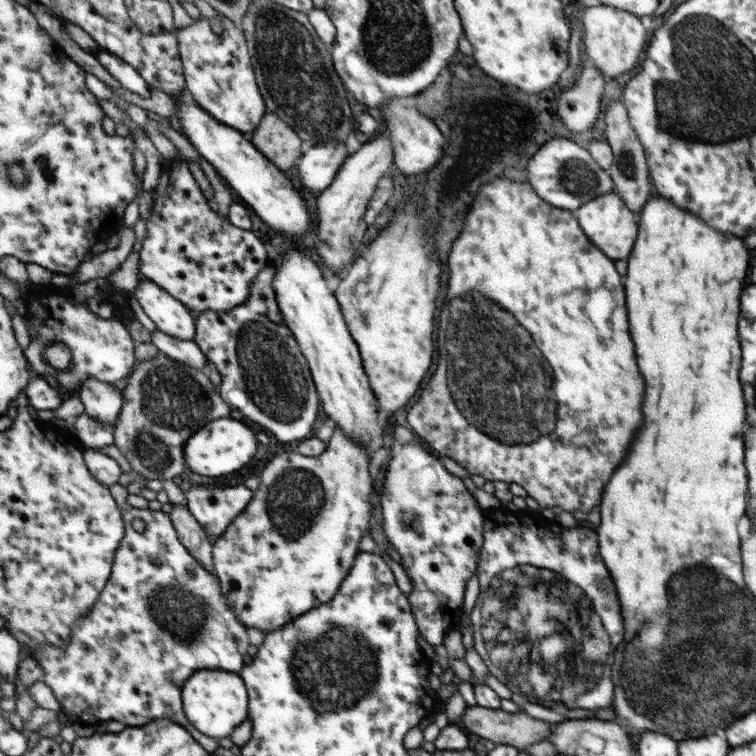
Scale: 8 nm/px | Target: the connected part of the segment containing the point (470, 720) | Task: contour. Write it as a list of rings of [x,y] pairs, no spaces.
[[[478,705],[466,706],[466,710],[455,721],[449,722],[456,723],[460,727],[467,728],[470,732],[474,732],[486,740],[492,740],[496,744],[510,744],[510,746],[516,747],[518,750],[524,750],[525,747],[534,744],[534,742],[540,742],[544,740],[548,734],[550,734],[550,726],[542,720],[534,720],[530,716],[526,716],[525,712],[520,714],[508,714],[503,709],[491,709],[484,708]]]

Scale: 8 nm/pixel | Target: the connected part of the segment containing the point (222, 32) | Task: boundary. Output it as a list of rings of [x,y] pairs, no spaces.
[[[222,13],[217,14],[217,19],[222,22],[220,30],[214,28],[209,18],[202,17],[199,20],[194,20],[189,27],[182,28],[181,31],[177,32],[186,88],[202,110],[208,112],[210,116],[213,116],[222,124],[227,124],[249,136],[268,112],[267,107],[258,88],[245,34]]]

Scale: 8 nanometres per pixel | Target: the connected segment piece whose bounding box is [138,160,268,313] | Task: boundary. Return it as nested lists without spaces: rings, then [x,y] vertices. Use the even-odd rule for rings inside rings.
[[[188,160],[184,161],[172,161],[172,167],[168,172],[161,174],[157,187],[152,190],[153,194],[153,207],[151,216],[147,218],[147,230],[146,237],[143,239],[142,248],[139,251],[139,272],[145,277],[153,281],[154,284],[163,288],[170,296],[173,296],[175,300],[187,306],[188,310],[194,310],[195,312],[226,312],[234,306],[242,305],[246,303],[250,294],[250,284],[253,283],[254,278],[258,276],[258,273],[263,269],[263,265],[266,263],[268,254],[267,246],[262,243],[258,237],[250,230],[241,229],[231,224],[229,219],[223,217],[217,212],[212,211],[209,207],[207,198],[202,194],[199,184],[196,182],[193,172],[190,170]]]

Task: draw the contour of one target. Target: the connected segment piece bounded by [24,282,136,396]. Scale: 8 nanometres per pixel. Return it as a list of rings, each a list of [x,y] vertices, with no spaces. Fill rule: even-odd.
[[[51,282],[47,285],[36,285],[42,288],[37,293],[37,300],[25,300],[26,323],[31,324],[37,332],[36,337],[30,336],[30,344],[26,350],[29,357],[30,370],[36,376],[50,375],[58,381],[68,395],[76,394],[76,390],[89,380],[114,384],[130,374],[136,360],[134,358],[136,342],[133,340],[122,322],[116,319],[102,319],[94,315],[88,304],[76,305],[71,300],[72,290],[68,287],[56,286]],[[60,341],[64,343],[70,356],[72,366],[68,370],[56,370],[48,362],[44,362],[42,351],[48,343]]]

